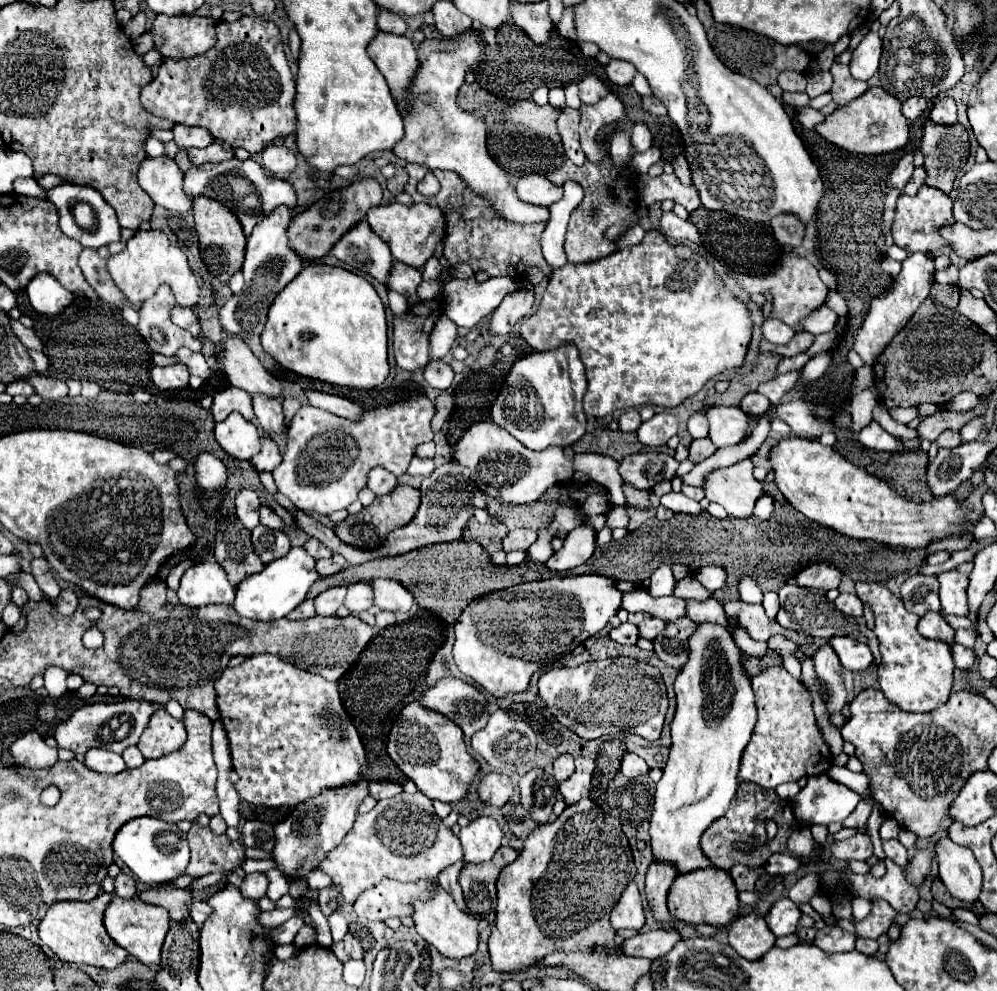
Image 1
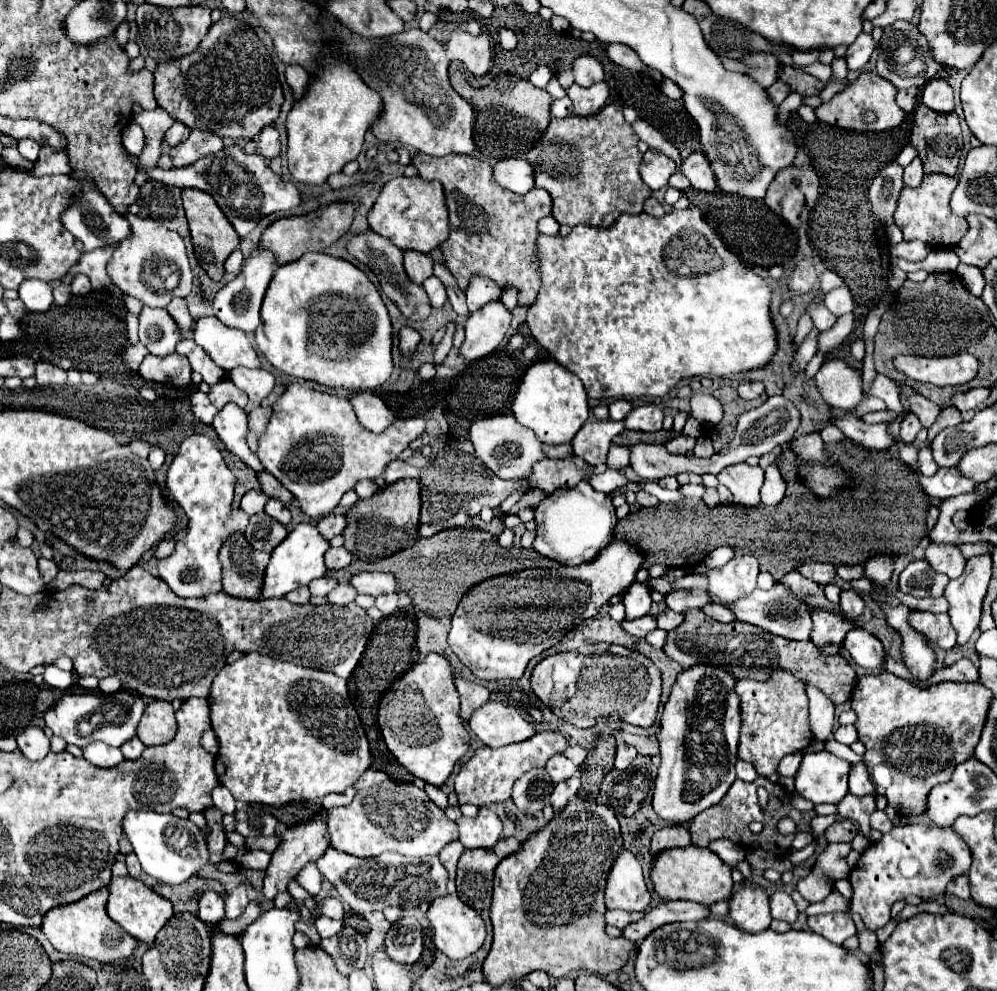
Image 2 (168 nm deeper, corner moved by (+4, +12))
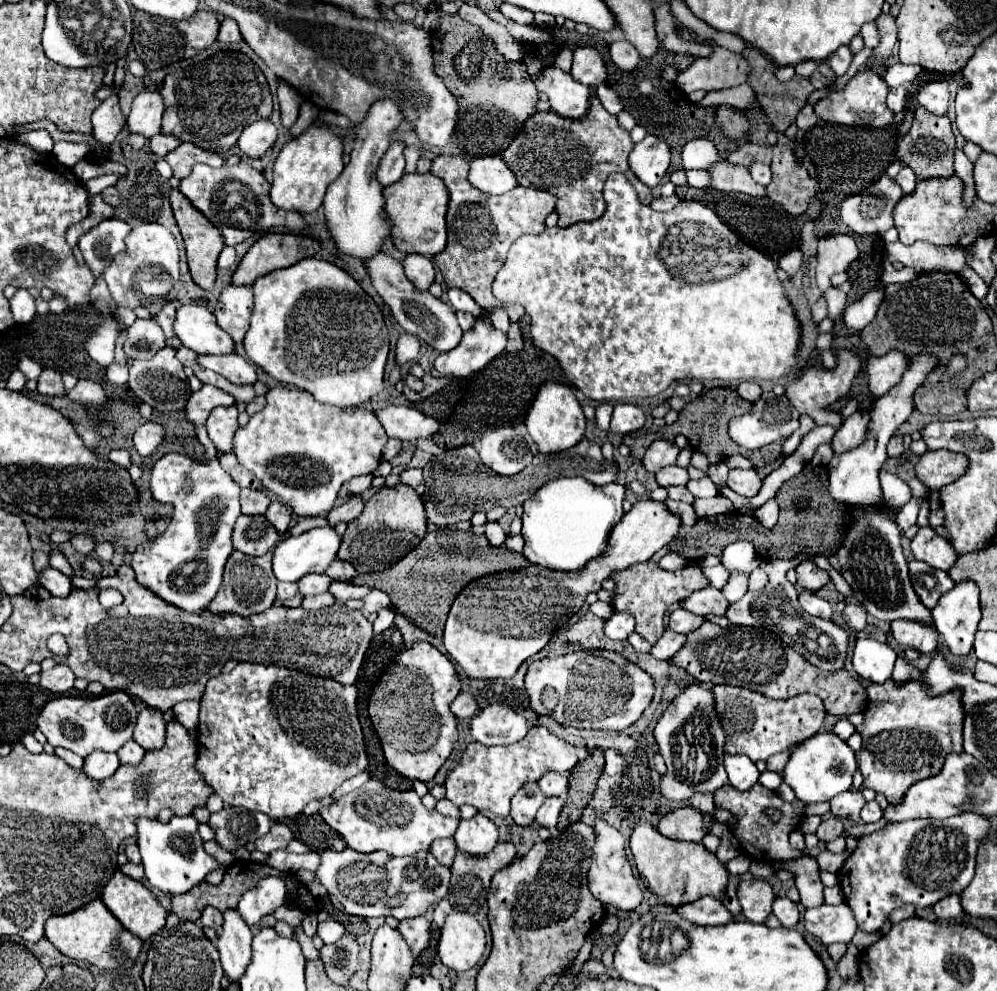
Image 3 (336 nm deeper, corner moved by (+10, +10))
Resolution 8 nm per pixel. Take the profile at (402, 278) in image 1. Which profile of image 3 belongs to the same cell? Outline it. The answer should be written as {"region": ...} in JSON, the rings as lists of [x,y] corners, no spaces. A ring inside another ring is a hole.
{"region":[[[407,256],[403,262],[405,268],[405,276],[407,280],[417,288],[417,290],[427,290],[433,282],[435,282],[435,270],[433,270],[433,262],[427,256]]]}

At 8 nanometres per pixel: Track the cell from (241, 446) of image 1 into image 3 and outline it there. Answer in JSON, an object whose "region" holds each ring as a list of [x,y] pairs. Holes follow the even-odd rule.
{"region":[[[221,406],[215,408],[207,418],[207,432],[217,450],[231,452],[233,434],[239,428],[237,424],[237,406]]]}

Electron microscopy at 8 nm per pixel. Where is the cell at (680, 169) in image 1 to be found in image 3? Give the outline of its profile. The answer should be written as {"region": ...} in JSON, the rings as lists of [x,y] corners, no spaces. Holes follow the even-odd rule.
{"region":[[[715,164],[711,172],[711,188],[719,190],[719,192],[741,192],[741,194],[749,194],[749,196],[765,196],[767,190],[765,186],[757,184],[749,170],[741,164]]]}

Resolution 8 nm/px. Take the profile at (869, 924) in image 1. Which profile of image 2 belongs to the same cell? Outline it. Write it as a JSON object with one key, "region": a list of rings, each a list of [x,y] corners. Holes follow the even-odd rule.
{"region":[[[907,824],[895,826],[881,842],[871,844],[863,852],[863,860],[851,870],[849,880],[853,886],[851,908],[863,918],[865,928],[879,930],[891,918],[891,906],[897,900],[905,900],[915,894],[923,900],[933,900],[941,896],[947,884],[959,874],[967,874],[971,866],[971,852],[967,844],[951,828],[927,826],[927,824]]]}

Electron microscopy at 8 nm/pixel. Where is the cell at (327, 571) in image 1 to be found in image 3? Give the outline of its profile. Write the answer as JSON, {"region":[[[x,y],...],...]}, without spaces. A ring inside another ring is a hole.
{"region":[[[335,558],[333,566],[329,566],[329,570],[327,570],[327,576],[331,576],[333,580],[351,580],[351,578],[357,576],[357,572],[349,562]]]}

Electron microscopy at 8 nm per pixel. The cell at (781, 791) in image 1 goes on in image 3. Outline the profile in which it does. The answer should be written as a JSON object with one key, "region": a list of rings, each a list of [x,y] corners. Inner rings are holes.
{"region":[[[725,754],[723,764],[729,774],[729,784],[739,790],[749,790],[759,780],[757,766],[743,754]]]}

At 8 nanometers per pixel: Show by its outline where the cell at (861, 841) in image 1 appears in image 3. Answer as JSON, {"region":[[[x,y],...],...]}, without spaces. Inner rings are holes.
{"region":[[[829,816],[829,818],[825,818],[825,820],[821,822],[821,826],[817,828],[817,838],[819,838],[821,842],[831,842],[831,840],[835,840],[843,830],[845,830],[845,828],[843,828],[843,822],[841,822],[839,818],[835,818],[835,816]]]}

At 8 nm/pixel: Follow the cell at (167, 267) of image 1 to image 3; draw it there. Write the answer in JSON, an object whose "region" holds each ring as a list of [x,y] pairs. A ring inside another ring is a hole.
{"region":[[[149,222],[149,224],[135,226],[129,232],[129,236],[125,238],[125,244],[127,244],[127,250],[117,254],[117,258],[113,258],[111,266],[105,268],[103,278],[107,280],[109,292],[111,292],[117,306],[131,308],[131,310],[137,306],[145,306],[155,316],[157,310],[161,310],[161,306],[165,304],[167,296],[165,294],[145,294],[143,282],[149,282],[151,278],[155,278],[151,272],[151,266],[169,266],[169,300],[173,300],[173,292],[175,292],[175,286],[179,282],[179,248],[177,248],[177,242],[167,228],[163,228],[155,222]]]}

